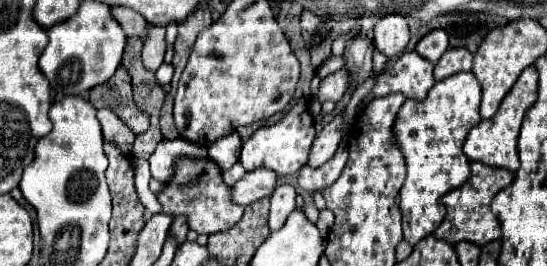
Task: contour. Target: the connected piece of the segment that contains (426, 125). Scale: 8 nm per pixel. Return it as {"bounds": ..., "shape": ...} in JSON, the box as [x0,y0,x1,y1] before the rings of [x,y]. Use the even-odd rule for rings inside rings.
{"bounds":[392,73,480,245],"shape":[[[458,73],[438,81],[424,101],[406,99],[400,107],[392,137],[406,161],[406,181],[400,189],[400,209],[404,223],[404,239],[416,245],[442,223],[444,205],[442,195],[462,185],[470,171],[470,161],[462,151],[468,131],[480,123],[480,85],[472,73]]]}

